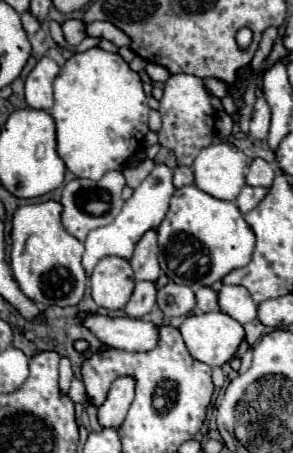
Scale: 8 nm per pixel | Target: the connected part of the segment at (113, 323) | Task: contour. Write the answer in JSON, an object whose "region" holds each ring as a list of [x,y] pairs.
{"region":[[[87,316],[83,322],[101,342],[129,352],[145,352],[157,344],[157,326],[137,318]]]}

